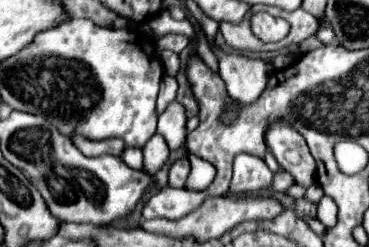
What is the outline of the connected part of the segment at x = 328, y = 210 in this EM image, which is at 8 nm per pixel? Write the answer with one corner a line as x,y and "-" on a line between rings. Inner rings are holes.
324,195
324,197
320,199
320,203
318,203
318,219
320,219
326,227
336,225
336,203
334,203
328,195

